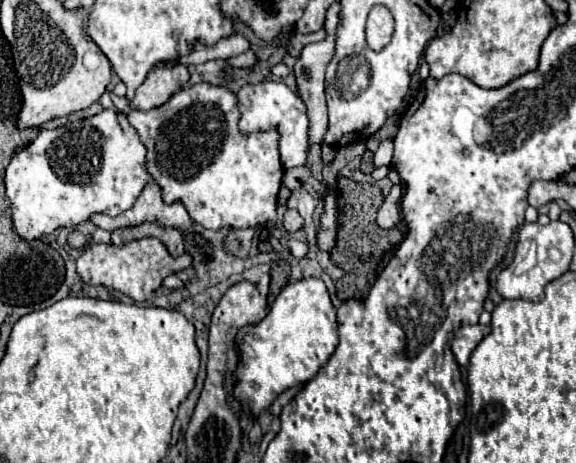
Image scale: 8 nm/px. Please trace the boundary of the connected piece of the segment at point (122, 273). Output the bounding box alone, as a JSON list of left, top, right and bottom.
[77,238,193,302]

